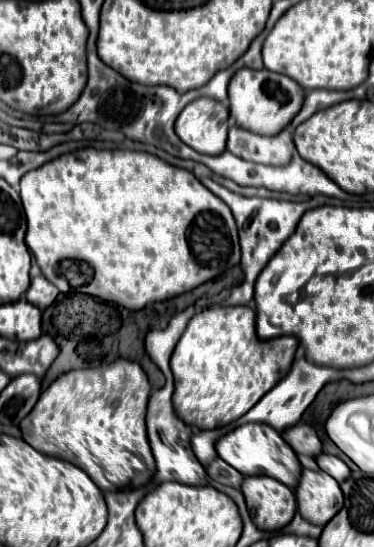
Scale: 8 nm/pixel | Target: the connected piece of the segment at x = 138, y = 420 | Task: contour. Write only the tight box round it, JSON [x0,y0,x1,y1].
[20,359,156,491]

